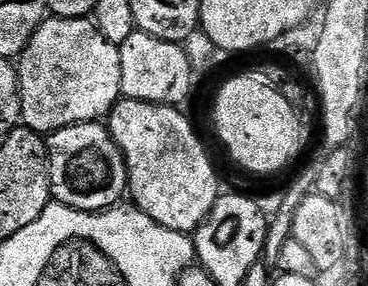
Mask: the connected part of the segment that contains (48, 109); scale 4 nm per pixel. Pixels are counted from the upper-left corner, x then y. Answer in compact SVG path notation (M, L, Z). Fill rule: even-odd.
M46 17L30 42L25 45L25 51L20 54L19 65L16 67L17 89L21 92L21 122L36 134L48 136L54 130L62 130L80 122L104 119L121 98L120 55L120 49L103 40L97 25L89 18Z

